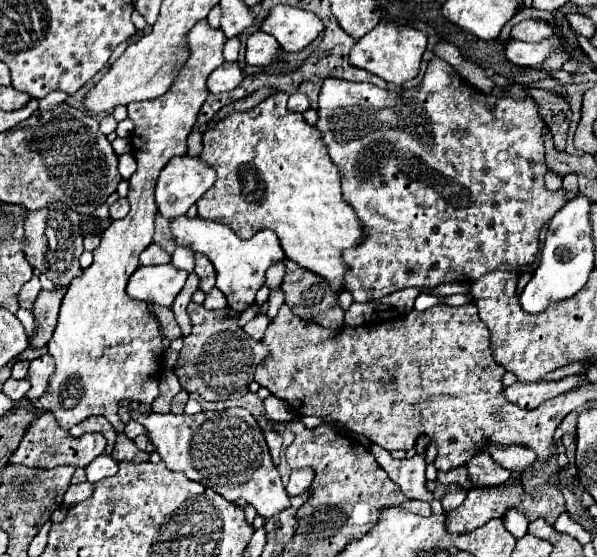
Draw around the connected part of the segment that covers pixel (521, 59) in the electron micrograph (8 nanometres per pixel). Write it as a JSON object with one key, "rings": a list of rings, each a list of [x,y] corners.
{"rings":[[[559,36],[547,38],[545,42],[537,42],[537,44],[509,40],[507,46],[505,46],[505,56],[515,66],[533,66],[533,68],[537,68],[543,62],[543,58],[547,58],[547,54],[551,54],[551,50],[555,50],[555,46],[561,46]]]}

